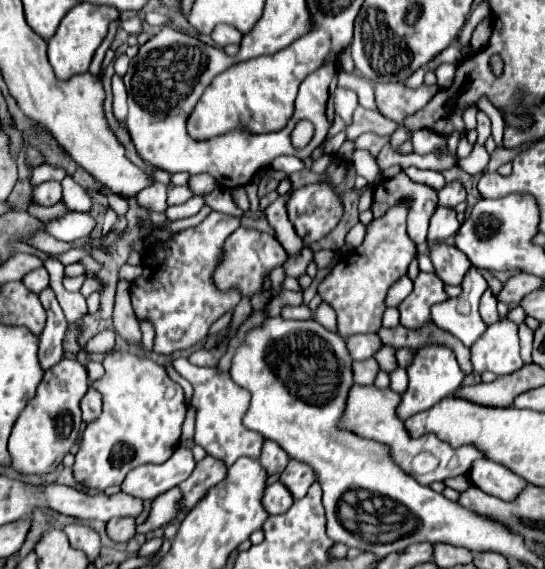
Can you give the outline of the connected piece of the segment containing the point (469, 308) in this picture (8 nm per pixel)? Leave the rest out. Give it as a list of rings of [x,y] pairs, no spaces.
[[[472,266],[462,280],[462,294],[432,306],[434,324],[454,334],[466,348],[470,348],[488,328],[478,314],[478,302],[486,288],[488,284],[484,276]]]

